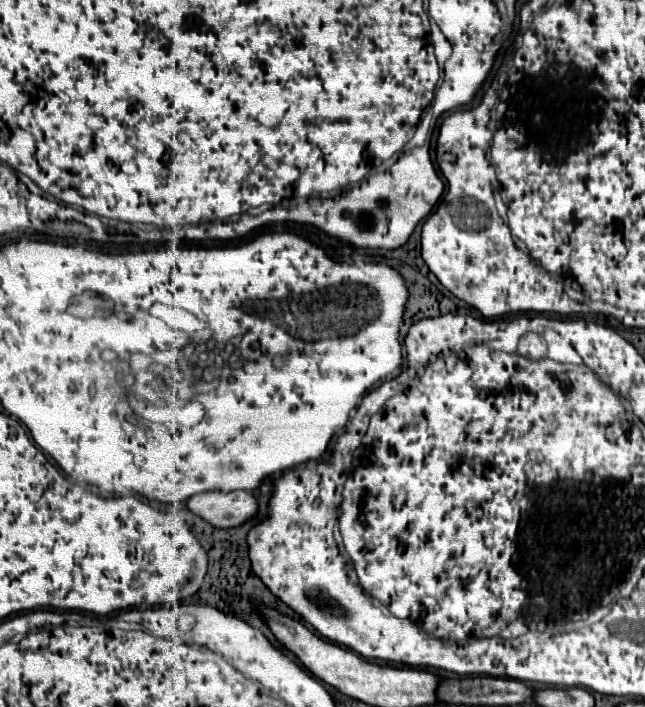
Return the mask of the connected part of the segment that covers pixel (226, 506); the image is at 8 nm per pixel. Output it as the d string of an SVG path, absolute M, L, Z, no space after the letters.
M209 490L187 500L187 508L213 524L215 528L233 528L249 520L257 512L257 500L251 492L219 492Z

